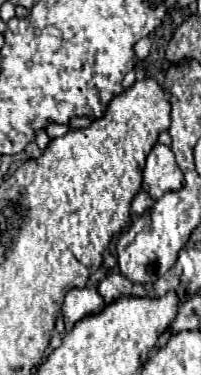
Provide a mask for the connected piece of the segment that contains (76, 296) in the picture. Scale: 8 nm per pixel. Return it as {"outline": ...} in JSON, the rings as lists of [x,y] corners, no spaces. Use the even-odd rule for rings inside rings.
{"outline":[[[83,287],[83,289],[71,289],[65,295],[61,313],[65,317],[65,331],[71,331],[77,321],[81,321],[87,315],[101,313],[105,309],[105,301],[99,295],[97,289],[93,287]]]}

